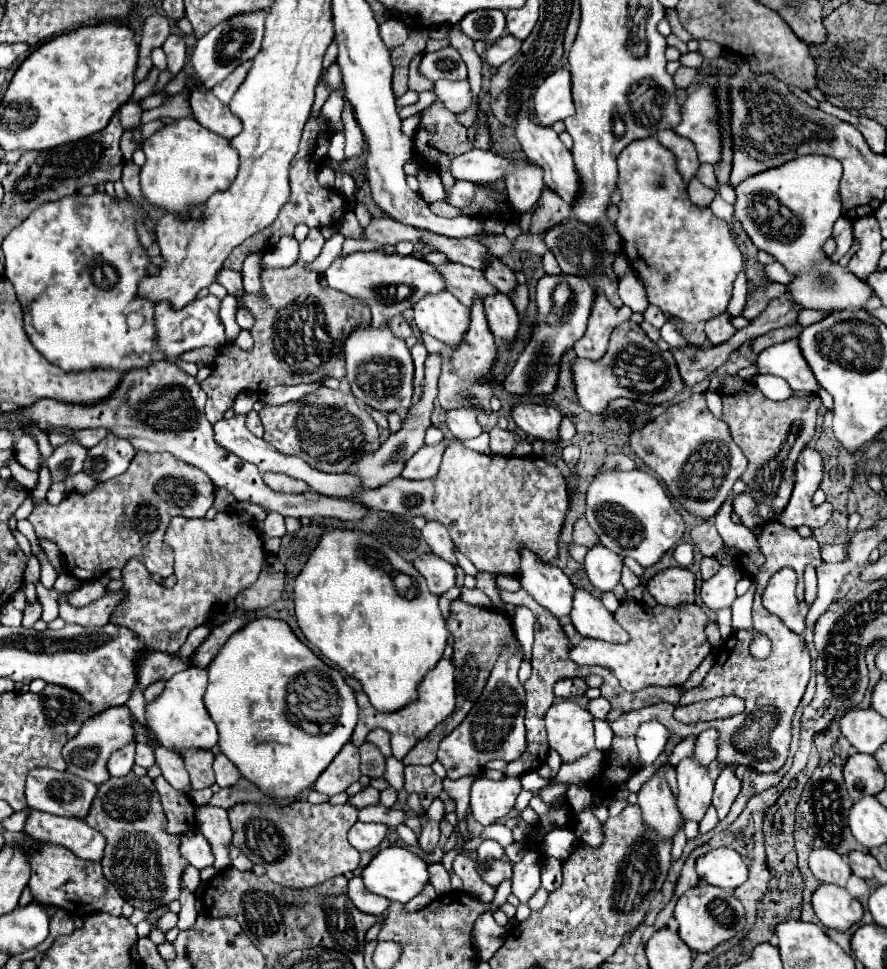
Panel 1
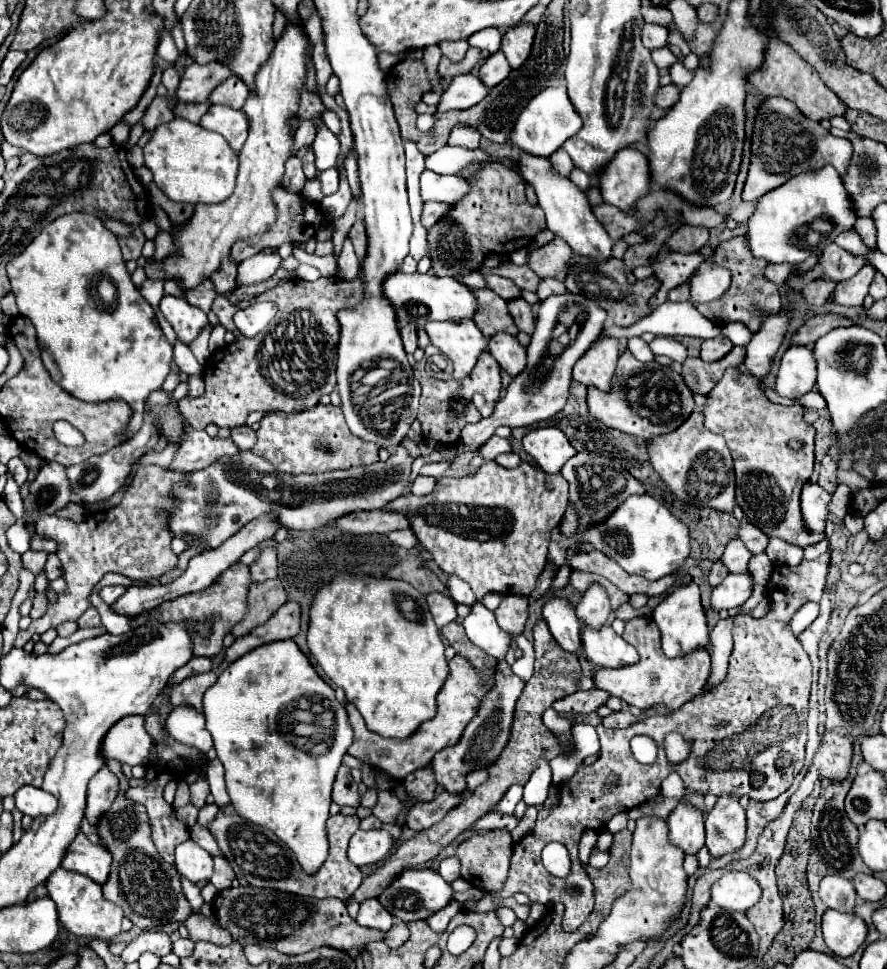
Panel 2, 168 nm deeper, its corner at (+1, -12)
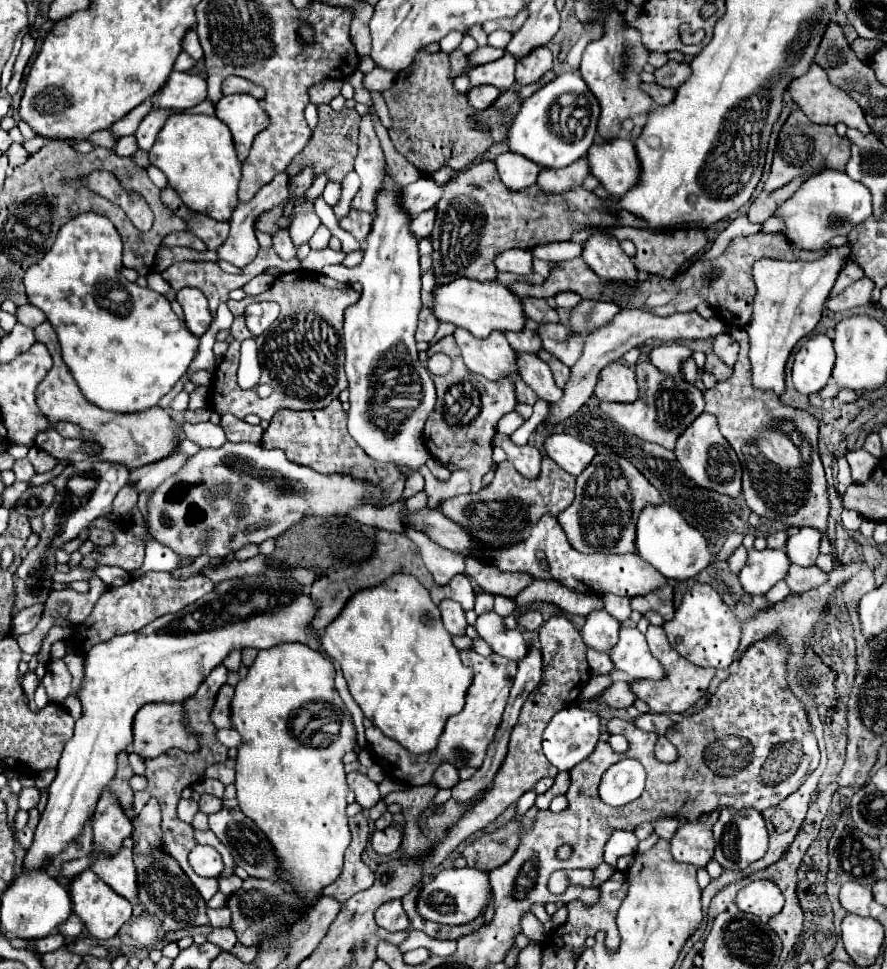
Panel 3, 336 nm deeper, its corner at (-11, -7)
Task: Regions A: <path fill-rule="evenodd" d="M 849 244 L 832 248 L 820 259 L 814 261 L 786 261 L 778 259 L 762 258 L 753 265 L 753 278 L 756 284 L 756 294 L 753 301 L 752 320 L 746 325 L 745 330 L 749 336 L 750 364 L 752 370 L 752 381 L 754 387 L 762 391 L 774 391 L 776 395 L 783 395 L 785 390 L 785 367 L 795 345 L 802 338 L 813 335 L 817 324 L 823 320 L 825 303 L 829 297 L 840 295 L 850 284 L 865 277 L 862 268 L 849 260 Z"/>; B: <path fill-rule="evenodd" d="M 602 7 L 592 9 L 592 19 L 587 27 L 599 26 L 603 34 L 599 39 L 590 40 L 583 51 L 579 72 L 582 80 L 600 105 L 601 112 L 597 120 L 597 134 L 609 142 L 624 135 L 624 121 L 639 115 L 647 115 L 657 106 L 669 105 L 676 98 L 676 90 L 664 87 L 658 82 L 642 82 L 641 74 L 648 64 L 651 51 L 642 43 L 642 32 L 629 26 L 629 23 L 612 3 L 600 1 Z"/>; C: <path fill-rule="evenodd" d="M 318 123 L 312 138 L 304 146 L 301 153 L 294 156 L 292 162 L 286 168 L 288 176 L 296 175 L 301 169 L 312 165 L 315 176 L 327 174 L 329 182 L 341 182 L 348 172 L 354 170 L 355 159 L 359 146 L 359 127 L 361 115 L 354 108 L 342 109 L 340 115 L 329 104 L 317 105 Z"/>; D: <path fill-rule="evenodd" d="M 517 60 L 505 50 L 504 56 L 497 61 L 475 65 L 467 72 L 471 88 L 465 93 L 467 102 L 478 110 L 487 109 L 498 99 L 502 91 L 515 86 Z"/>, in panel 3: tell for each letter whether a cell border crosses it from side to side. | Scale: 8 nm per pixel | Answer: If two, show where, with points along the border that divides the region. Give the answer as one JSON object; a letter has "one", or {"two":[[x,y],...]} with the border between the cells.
{"A":{"two":[[847,258],[836,275],[828,293],[830,296]]},"B":{"two":[[643,82],[640,86],[653,99],[656,106]]},"C":"one","D":{"two":[[471,86],[475,84],[490,84],[495,86],[500,92]]}}

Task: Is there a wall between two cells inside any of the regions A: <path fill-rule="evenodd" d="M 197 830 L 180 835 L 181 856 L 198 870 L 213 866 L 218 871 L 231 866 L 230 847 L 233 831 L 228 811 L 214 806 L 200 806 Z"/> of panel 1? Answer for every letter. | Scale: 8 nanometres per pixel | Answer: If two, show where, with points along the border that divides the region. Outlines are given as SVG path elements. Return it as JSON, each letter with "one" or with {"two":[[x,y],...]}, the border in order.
{"A":{"two":[[196,830],[206,837],[212,851],[213,865]]}}

